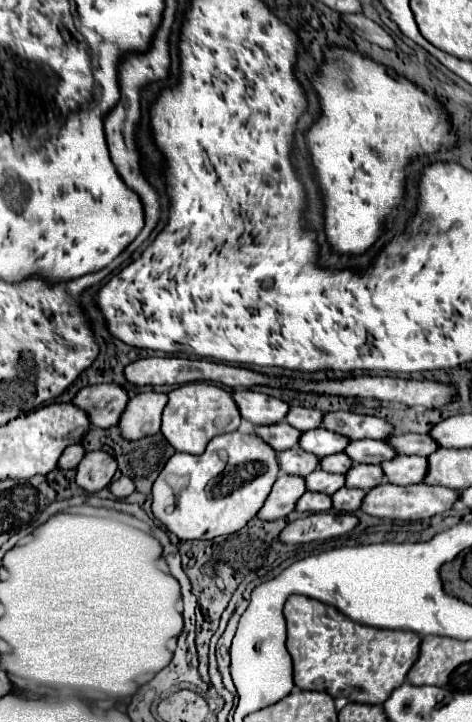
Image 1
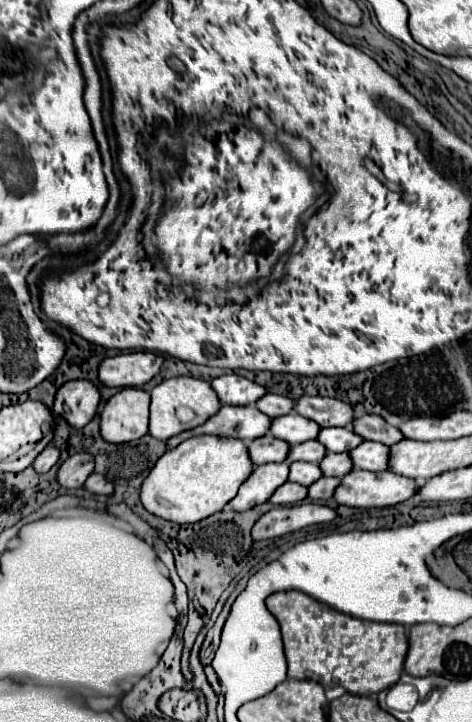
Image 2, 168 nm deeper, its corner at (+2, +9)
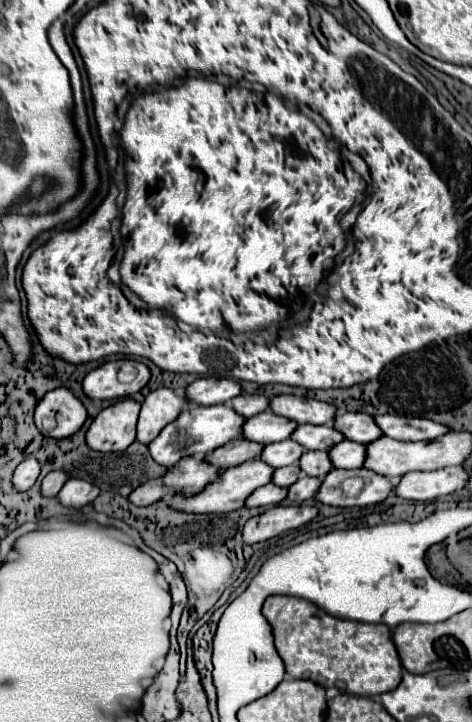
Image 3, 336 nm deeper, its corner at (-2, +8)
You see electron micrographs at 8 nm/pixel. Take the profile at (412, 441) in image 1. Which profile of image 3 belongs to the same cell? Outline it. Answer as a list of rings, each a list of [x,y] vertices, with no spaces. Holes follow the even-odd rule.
[[[337,413],[337,415],[339,417],[335,417],[333,427],[349,441],[367,445],[367,441],[375,441],[375,437],[383,435],[379,433],[379,427],[375,425],[371,415],[365,413]]]

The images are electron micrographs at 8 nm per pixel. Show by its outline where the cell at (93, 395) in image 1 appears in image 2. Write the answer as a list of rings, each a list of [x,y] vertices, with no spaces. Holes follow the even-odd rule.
[[[71,380],[55,396],[53,412],[65,416],[73,428],[83,428],[93,420],[101,404],[101,392],[91,380]]]

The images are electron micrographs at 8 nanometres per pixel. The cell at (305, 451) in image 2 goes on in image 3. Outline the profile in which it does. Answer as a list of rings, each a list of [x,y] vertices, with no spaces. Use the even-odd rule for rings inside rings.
[[[285,439],[279,443],[269,443],[263,447],[261,455],[257,457],[259,461],[265,461],[271,467],[285,467],[285,465],[293,465],[295,461],[299,461],[299,453],[303,453],[305,449],[295,445],[295,441]]]

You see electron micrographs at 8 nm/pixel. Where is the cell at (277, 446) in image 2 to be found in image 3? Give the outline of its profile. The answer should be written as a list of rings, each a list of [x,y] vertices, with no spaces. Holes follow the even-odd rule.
[[[233,439],[233,441],[227,441],[223,447],[215,449],[213,453],[207,453],[205,461],[209,465],[219,467],[219,469],[229,469],[229,467],[235,467],[243,461],[255,459],[255,453],[259,453],[259,449],[263,449],[259,443]]]

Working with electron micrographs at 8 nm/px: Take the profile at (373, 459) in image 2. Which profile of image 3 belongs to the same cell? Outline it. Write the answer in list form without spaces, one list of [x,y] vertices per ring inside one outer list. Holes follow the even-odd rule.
[[[341,441],[333,445],[327,455],[331,457],[331,465],[341,469],[359,469],[363,467],[363,445],[353,441]]]

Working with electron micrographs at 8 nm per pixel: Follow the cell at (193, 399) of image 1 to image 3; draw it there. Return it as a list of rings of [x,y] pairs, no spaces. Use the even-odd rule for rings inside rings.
[[[159,387],[151,391],[141,403],[137,421],[137,441],[151,443],[159,435],[163,425],[167,425],[167,421],[173,421],[181,413],[185,403],[187,399],[183,395],[177,395],[173,389]]]

